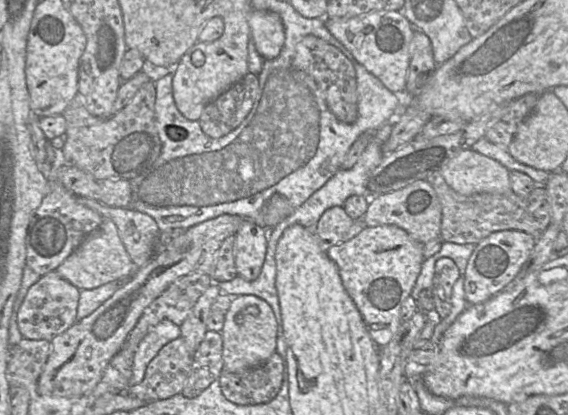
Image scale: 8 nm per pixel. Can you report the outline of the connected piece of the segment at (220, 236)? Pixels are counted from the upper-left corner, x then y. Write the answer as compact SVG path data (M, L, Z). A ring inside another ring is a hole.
M275 194L255 216L224 214L185 229L163 250L156 250L144 266L136 268L129 280L95 311L49 341L51 350L37 384L39 394L80 397L91 392L100 382L110 360L122 347L144 310L173 281L194 272L211 275L216 253L222 242L235 235L244 219L250 219L259 227L270 230L290 216L295 209L286 197Z

